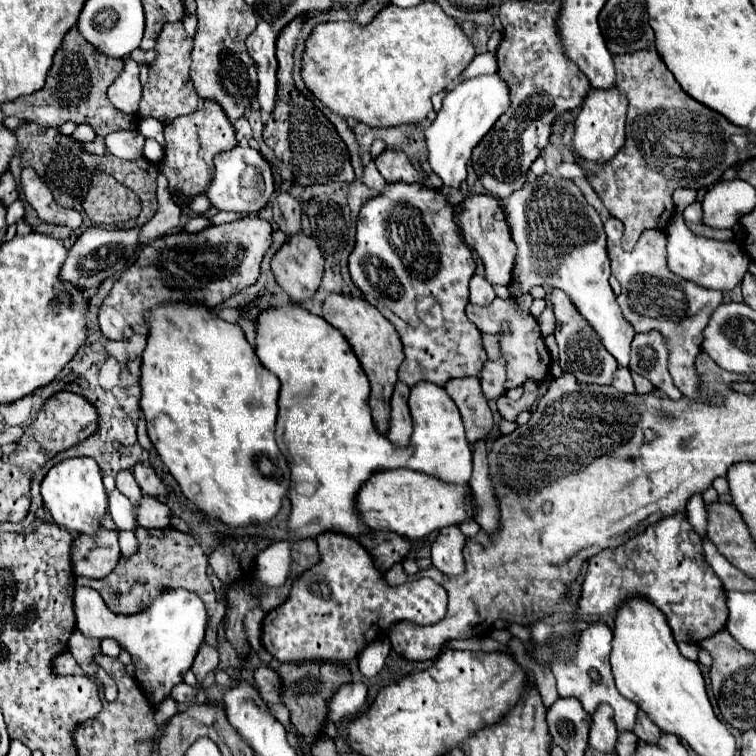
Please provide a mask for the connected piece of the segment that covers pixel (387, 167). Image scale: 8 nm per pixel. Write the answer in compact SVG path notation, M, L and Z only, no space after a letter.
M386 149L382 155L376 157L374 163L376 163L380 175L382 175L388 183L396 183L396 181L422 183L422 181L424 181L424 177L416 171L416 167L408 161L406 153L402 153L402 151Z

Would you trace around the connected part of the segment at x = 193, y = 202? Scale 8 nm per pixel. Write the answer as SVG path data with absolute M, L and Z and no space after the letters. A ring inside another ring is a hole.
M198 195L194 199L186 199L186 207L192 209L196 215L200 215L200 213L204 213L204 211L210 209L210 203L208 203L206 195Z

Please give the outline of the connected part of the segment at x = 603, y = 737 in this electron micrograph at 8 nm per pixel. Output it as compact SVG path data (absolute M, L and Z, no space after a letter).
M600 705L600 709L596 709L592 713L590 747L610 753L610 751L614 751L616 737L618 737L618 729L614 723L614 713L612 713L610 705Z

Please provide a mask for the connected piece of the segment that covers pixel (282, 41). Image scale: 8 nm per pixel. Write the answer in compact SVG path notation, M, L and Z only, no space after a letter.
M294 19L290 25L284 27L284 31L278 37L276 43L276 57L278 57L278 95L276 95L276 107L270 113L266 125L264 125L264 141L268 147L274 149L276 157L290 165L298 183L302 185L314 185L314 183L332 183L332 181L354 181L354 169L350 165L348 149L344 141L338 137L334 125L306 99L302 97L294 83L292 83L292 53L296 47L296 39L300 35L302 19Z

